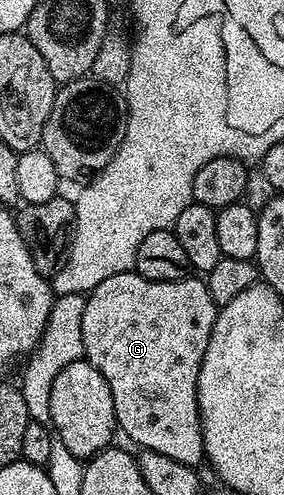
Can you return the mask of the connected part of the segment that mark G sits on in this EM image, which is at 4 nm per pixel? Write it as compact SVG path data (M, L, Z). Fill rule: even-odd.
M136 270L124 271L115 277L107 277L107 281L100 283L96 289L88 292L83 309L83 349L84 358L99 373L103 373L103 381L107 381L107 389L111 389L111 397L115 401L115 417L117 426L133 443L138 443L138 448L163 453L163 457L171 457L171 461L179 461L191 468L198 466L197 462L205 459L205 446L201 436L201 414L197 408L197 382L199 381L199 369L203 357L207 353L207 345L211 337L213 323L217 319L218 306L209 296L209 291L204 282L197 277L186 277L177 283L167 281L151 281L137 274Z

